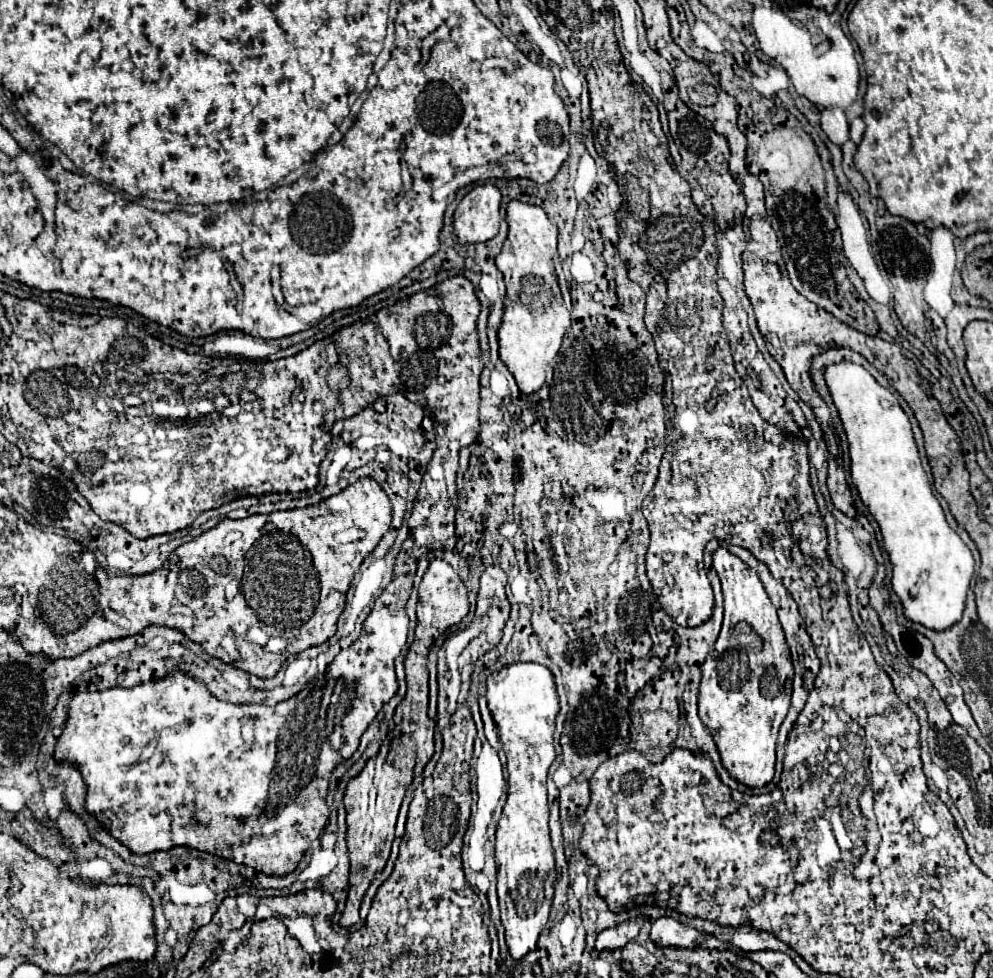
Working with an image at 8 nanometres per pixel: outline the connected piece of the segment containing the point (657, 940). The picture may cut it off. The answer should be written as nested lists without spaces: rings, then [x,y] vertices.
[[[660,917],[652,923],[650,939],[658,947],[700,947],[700,949],[722,949],[722,941],[714,935],[704,935],[692,927],[684,927],[680,921],[672,917]]]

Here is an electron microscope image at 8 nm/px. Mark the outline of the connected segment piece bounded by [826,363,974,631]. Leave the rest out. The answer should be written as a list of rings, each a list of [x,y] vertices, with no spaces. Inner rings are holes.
[[[828,365],[826,383],[848,435],[852,481],[880,525],[884,549],[894,567],[892,587],[904,605],[904,615],[912,623],[944,631],[960,621],[964,613],[966,593],[974,575],[974,557],[946,523],[944,511],[932,493],[912,435],[912,423],[902,411],[898,397],[878,385],[862,365]]]

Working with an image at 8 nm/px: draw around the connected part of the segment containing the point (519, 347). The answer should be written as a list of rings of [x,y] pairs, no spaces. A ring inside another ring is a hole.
[[[522,201],[508,203],[506,221],[508,239],[496,257],[496,265],[506,281],[504,319],[498,331],[500,359],[514,375],[518,389],[530,395],[544,385],[546,367],[558,355],[562,337],[570,327],[570,313],[564,307],[552,263],[556,255],[556,225],[550,223],[542,207]]]

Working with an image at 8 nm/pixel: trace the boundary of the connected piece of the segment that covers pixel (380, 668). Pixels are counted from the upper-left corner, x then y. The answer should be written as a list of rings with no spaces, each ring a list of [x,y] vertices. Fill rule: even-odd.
[[[394,569],[394,579],[392,579],[392,583],[382,591],[382,595],[376,599],[376,603],[374,603],[374,607],[372,607],[372,611],[370,611],[370,615],[366,617],[366,621],[364,621],[364,625],[362,625],[362,633],[360,633],[360,637],[348,647],[348,649],[342,649],[340,653],[338,653],[338,657],[328,665],[328,669],[326,669],[326,675],[324,675],[324,679],[326,679],[326,683],[322,685],[322,687],[314,687],[312,689],[312,693],[308,693],[308,697],[304,697],[304,701],[300,703],[300,721],[296,721],[296,725],[300,725],[300,729],[292,729],[292,733],[288,733],[288,737],[284,737],[284,759],[282,759],[282,755],[280,757],[276,757],[276,737],[280,737],[280,725],[284,725],[284,717],[288,717],[288,713],[292,715],[292,699],[288,699],[288,701],[284,701],[284,703],[278,703],[278,705],[274,705],[274,707],[264,707],[264,705],[232,705],[232,703],[224,703],[224,701],[220,701],[220,699],[216,699],[214,695],[210,695],[210,691],[204,687],[204,685],[200,685],[200,683],[196,683],[190,675],[186,675],[186,673],[172,673],[172,675],[166,675],[164,679],[160,679],[160,681],[152,681],[152,683],[146,683],[146,685],[138,685],[138,687],[132,687],[132,689],[122,689],[122,687],[116,687],[116,689],[104,689],[104,691],[96,691],[96,693],[76,693],[74,695],[74,699],[70,701],[70,709],[68,709],[68,721],[66,721],[66,725],[64,725],[64,731],[62,731],[62,735],[58,737],[58,741],[56,741],[56,749],[54,749],[54,761],[56,763],[70,763],[70,765],[74,765],[80,773],[82,773],[82,779],[84,779],[84,785],[86,785],[86,811],[104,827],[104,829],[108,829],[110,831],[110,835],[114,837],[114,839],[118,839],[124,847],[128,847],[132,853],[136,853],[136,855],[146,855],[146,853],[154,853],[154,851],[168,851],[168,849],[172,849],[172,847],[178,847],[178,845],[184,845],[184,847],[192,847],[192,849],[198,849],[198,851],[208,851],[208,853],[212,853],[212,855],[218,855],[218,857],[224,857],[224,859],[228,859],[228,861],[236,861],[236,863],[242,863],[242,865],[248,865],[248,867],[254,867],[256,871],[262,871],[262,873],[266,873],[266,875],[288,875],[288,873],[292,873],[294,869],[296,869],[296,865],[300,863],[300,859],[302,859],[302,855],[306,853],[306,849],[310,849],[310,845],[312,845],[312,841],[316,841],[318,837],[320,837],[320,833],[322,833],[322,829],[326,827],[326,823],[328,823],[328,805],[326,805],[326,791],[328,791],[328,779],[330,779],[330,775],[332,775],[332,771],[334,771],[334,767],[336,765],[340,765],[342,761],[346,761],[348,757],[352,757],[352,753],[358,749],[358,743],[360,743],[360,737],[362,737],[362,733],[366,731],[366,727],[376,719],[376,715],[378,715],[378,711],[382,709],[382,705],[386,703],[386,701],[390,701],[394,695],[396,695],[396,691],[398,691],[398,683],[396,683],[396,673],[394,673],[394,659],[400,655],[400,651],[402,651],[402,647],[406,645],[407,636],[409,631],[409,618],[406,615],[406,611],[404,611],[404,605],[406,605],[406,601],[408,601],[410,597],[410,591],[413,588],[413,579],[412,577],[412,587],[410,587],[410,575],[404,575],[404,573],[396,573],[396,569]],[[276,773],[282,773],[282,779],[280,781],[274,781],[274,777],[276,777]]]

